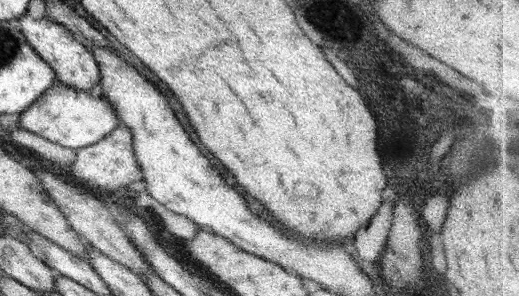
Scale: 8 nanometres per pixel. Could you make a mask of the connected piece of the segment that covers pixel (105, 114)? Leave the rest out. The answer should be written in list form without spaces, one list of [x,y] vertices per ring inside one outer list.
[[[57,81],[57,85],[45,90],[31,107],[20,113],[18,128],[52,141],[63,147],[84,148],[101,141],[113,129],[121,125],[117,112],[103,95],[93,98],[91,92],[81,91]]]

